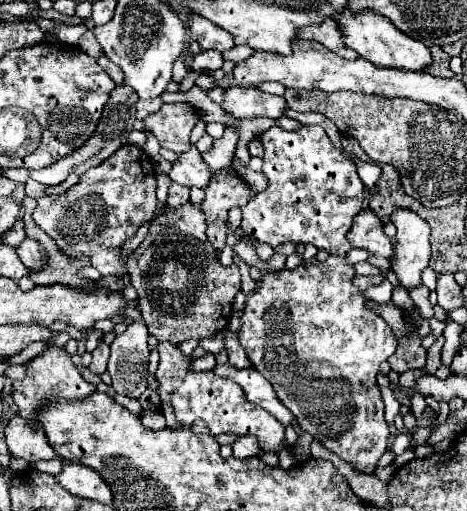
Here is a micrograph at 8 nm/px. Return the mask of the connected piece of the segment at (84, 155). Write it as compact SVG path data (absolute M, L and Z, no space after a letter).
M120 84L116 86L112 92L110 92L110 100L104 108L104 114L98 122L98 128L96 132L90 136L90 140L78 148L76 152L72 152L70 156L66 156L64 160L58 160L58 164L52 164L48 168L42 168L40 170L40 178L36 176L36 180L44 186L54 186L54 184L60 184L66 180L68 174L76 172L76 174L84 174L88 168L92 166L98 166L102 164L106 158L110 158L118 148L126 146L128 144L128 134L134 130L134 122L136 122L136 104L138 102L138 94L128 86L128 84Z

